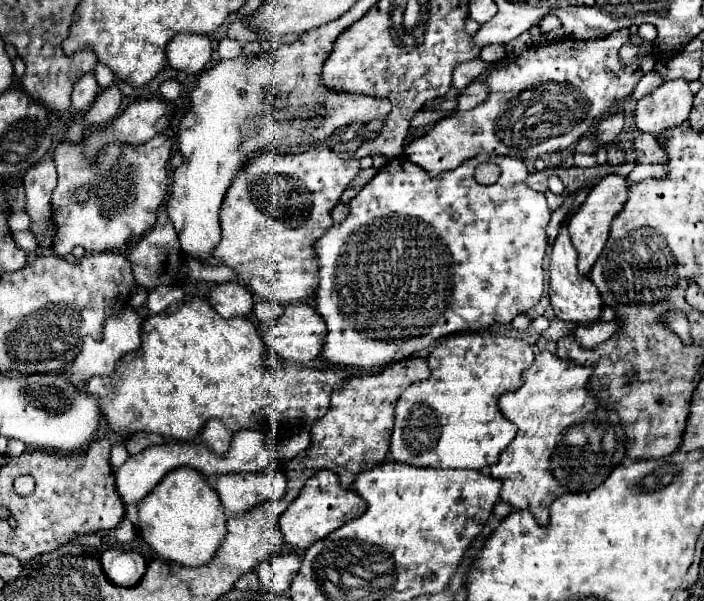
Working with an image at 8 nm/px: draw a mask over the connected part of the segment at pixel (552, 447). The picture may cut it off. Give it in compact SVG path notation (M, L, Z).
M540 352L536 354L530 370L524 372L524 384L518 390L504 392L498 400L500 412L518 426L518 434L512 444L500 454L500 460L490 466L490 474L502 480L500 500L510 504L516 510L528 510L534 514L540 526L548 524L548 506L550 502L564 492L586 492L600 486L608 474L622 462L624 454L624 430L618 426L618 414L612 414L602 408L596 398L586 390L592 368L580 366L568 360L560 360L556 354Z

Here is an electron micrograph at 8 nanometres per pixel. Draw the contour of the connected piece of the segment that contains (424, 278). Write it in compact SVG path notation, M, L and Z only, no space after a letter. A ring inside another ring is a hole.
M480 154L468 162L462 162L456 170L448 170L444 174L438 174L436 178L431 178L420 166L413 164L409 160L403 160L402 171L397 175L397 180L387 180L385 170L379 170L374 178L362 186L362 190L350 200L350 212L344 222L334 224L332 228L326 230L326 234L314 244L316 252L316 262L318 262L318 288L316 288L316 310L322 314L326 326L328 326L328 336L326 344L322 348L322 358L330 364L348 364L354 368L376 368L376 366L386 366L396 360L404 360L412 356L418 350L428 348L436 338L464 332L464 330L478 330L484 326L490 326L494 322L512 322L514 316L520 312L526 312L528 308L536 306L538 300L542 298L542 288L544 288L544 272L542 272L542 258L546 254L548 238L546 238L546 226L550 222L550 210L546 196L542 192L536 192L526 186L526 176L528 168L520 158L504 158L496 154ZM480 162L496 162L502 170L500 178L496 184L484 186L474 180L474 168Z

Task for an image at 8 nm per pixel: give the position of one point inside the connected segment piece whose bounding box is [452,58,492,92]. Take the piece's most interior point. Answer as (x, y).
(465, 73)

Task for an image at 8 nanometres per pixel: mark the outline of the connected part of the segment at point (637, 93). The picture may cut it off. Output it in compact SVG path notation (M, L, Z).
M648 72L648 74L644 74L644 76L638 80L638 84L636 84L636 88L632 90L630 98L638 102L640 98L648 96L654 88L658 88L662 82L664 82L664 78L662 78L660 74L656 74L656 72Z

